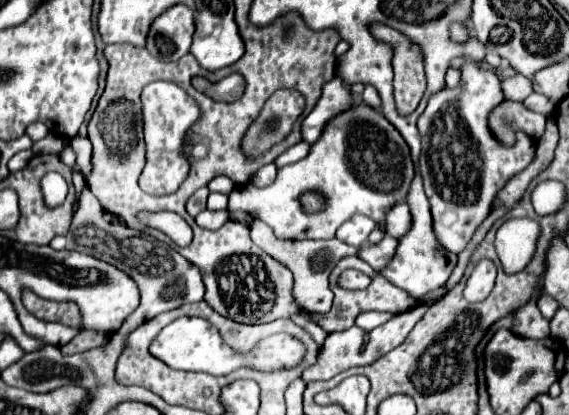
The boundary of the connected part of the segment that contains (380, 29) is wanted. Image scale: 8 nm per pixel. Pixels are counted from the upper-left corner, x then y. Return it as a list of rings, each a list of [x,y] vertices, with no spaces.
[[[373,24],[371,32],[379,42],[389,42],[393,46],[393,64],[395,64],[395,102],[397,110],[403,116],[409,116],[419,106],[425,92],[425,64],[423,52],[407,36],[385,24]]]

